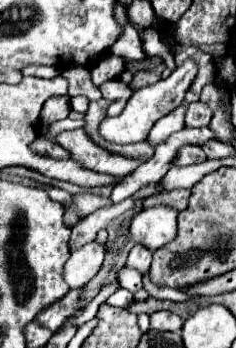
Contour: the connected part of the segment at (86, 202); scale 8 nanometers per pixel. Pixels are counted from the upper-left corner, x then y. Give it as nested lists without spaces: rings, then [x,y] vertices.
[[[78,195],[78,197],[74,197],[74,205],[70,209],[66,209],[66,225],[72,227],[80,219],[88,217],[90,213],[94,213],[96,209],[106,207],[106,205],[112,205],[112,201],[98,197],[98,195]]]

